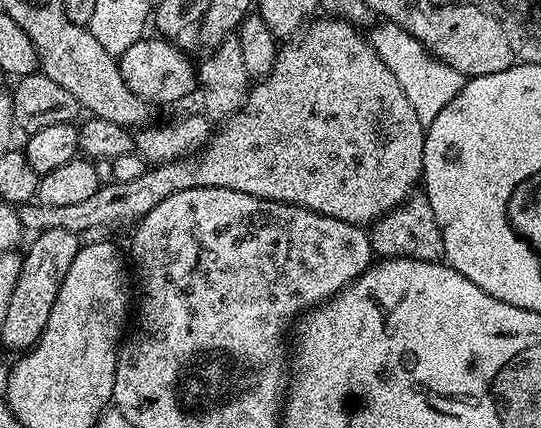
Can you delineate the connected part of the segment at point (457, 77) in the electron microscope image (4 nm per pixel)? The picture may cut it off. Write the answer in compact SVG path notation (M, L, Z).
M379 21L369 31L368 37L372 48L376 48L376 56L380 56L380 60L394 70L396 80L400 80L404 96L408 96L412 108L416 108L416 116L420 116L423 128L430 126L432 120L440 116L440 111L447 104L452 104L452 100L456 100L456 96L465 88L468 81L466 75L435 58L425 50L424 44L420 44L420 40L416 40L416 36L404 32L404 28L394 22Z

